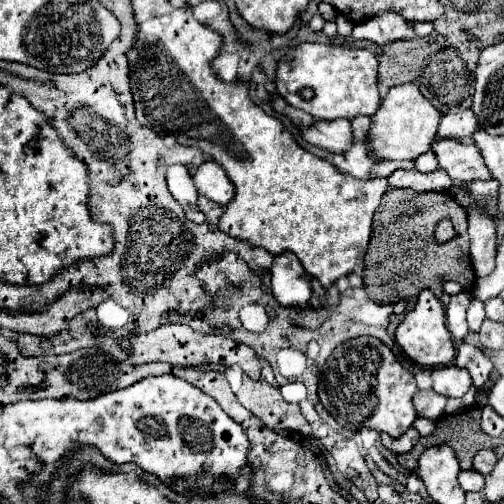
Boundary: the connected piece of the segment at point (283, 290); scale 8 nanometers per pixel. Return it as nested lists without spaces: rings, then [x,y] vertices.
[[[282,252],[274,256],[272,268],[272,294],[282,306],[308,306],[312,288],[310,278],[296,254]]]

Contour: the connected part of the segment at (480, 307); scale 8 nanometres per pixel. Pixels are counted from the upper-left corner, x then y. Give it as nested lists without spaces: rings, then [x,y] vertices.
[[[474,298],[472,304],[470,304],[470,308],[468,308],[468,326],[470,326],[470,330],[472,332],[478,332],[484,318],[486,318],[484,316],[484,304]]]

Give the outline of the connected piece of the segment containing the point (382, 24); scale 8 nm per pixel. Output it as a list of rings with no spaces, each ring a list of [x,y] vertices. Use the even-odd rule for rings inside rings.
[[[382,12],[362,24],[356,24],[352,36],[374,44],[388,44],[400,38],[416,38],[414,30],[406,26],[406,18],[396,12]]]

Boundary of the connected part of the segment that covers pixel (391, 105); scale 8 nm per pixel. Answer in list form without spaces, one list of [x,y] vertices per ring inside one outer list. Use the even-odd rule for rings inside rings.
[[[400,84],[390,88],[388,96],[382,100],[380,108],[372,116],[370,126],[370,150],[378,158],[388,160],[416,160],[420,154],[430,150],[432,140],[440,124],[442,112],[432,106],[432,102],[420,92],[416,84]]]

